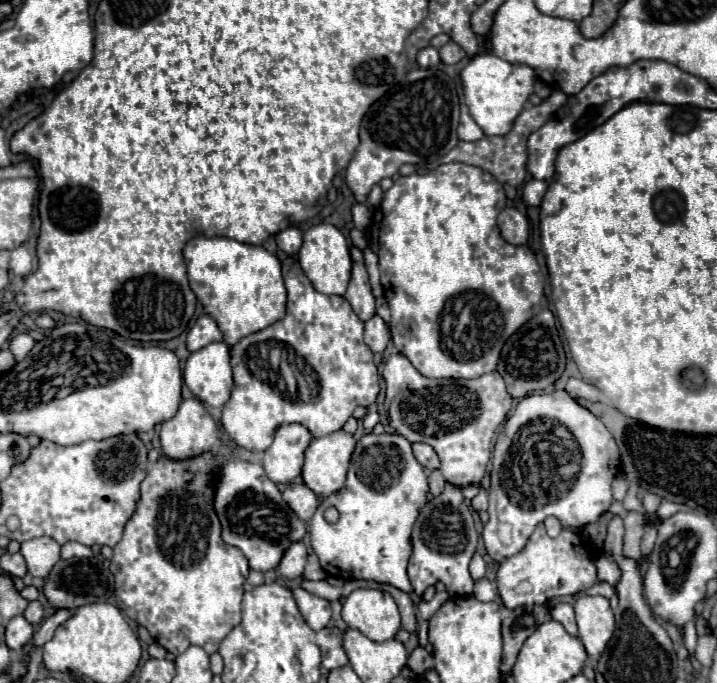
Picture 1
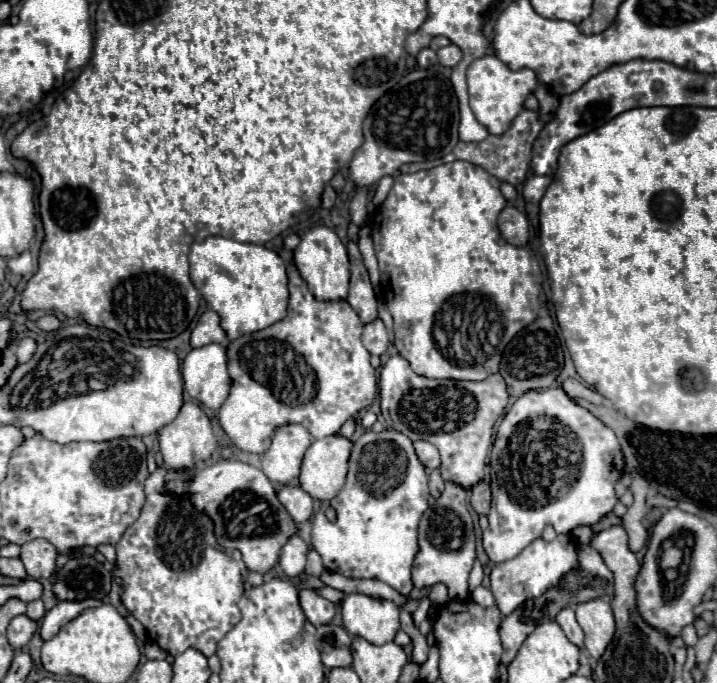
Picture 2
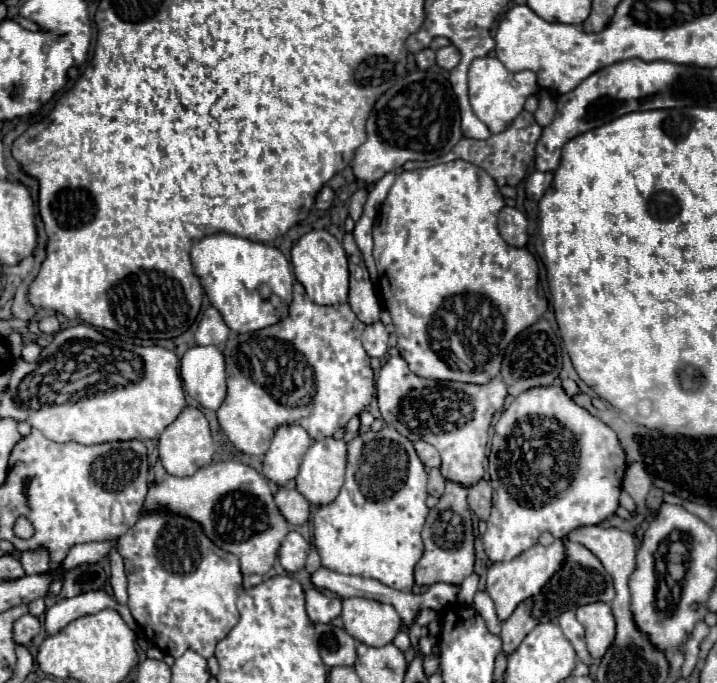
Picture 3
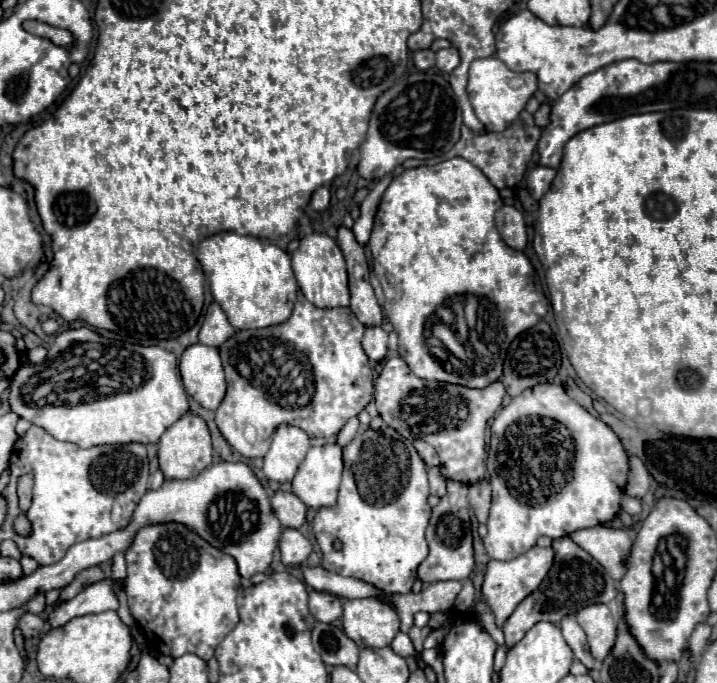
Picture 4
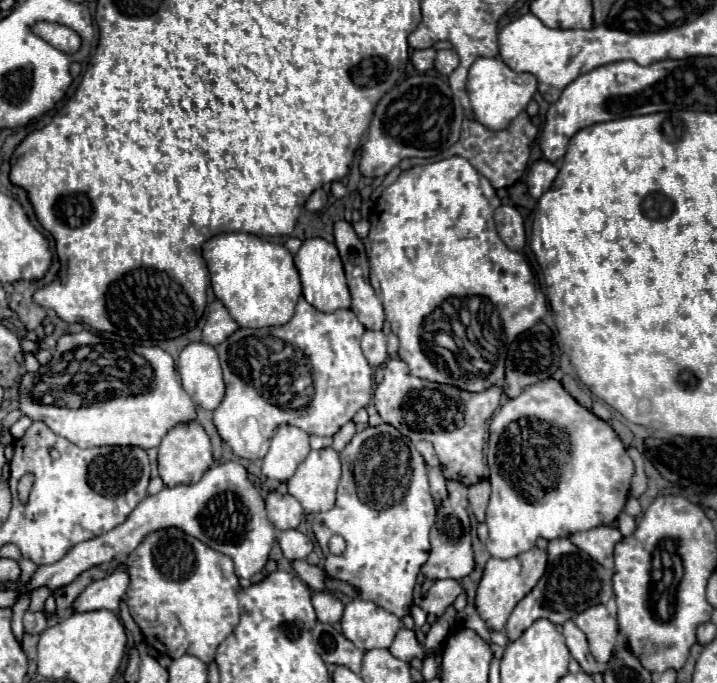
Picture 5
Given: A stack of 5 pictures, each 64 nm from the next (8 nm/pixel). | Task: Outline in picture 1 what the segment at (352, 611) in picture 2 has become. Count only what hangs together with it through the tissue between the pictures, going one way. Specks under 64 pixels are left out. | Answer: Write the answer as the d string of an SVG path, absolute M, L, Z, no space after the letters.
M360 588L354 590L342 606L342 620L370 640L392 640L400 630L400 614L388 592Z

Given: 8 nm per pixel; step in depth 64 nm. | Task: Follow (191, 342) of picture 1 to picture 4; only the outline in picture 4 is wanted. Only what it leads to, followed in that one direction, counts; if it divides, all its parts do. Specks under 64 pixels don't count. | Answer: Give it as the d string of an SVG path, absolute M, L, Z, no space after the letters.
M212 302L206 310L204 324L202 324L200 334L198 334L200 342L208 344L208 346L222 346L232 334L234 334L234 328L228 322L226 312L220 308L220 304Z

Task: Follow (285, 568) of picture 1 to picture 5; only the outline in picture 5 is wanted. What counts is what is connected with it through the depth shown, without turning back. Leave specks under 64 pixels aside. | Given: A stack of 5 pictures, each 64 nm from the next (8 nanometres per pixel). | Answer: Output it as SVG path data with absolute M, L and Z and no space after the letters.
M284 530L280 534L278 542L280 542L280 548L282 548L286 560L306 558L314 550L312 540L308 536L304 536L300 530Z

